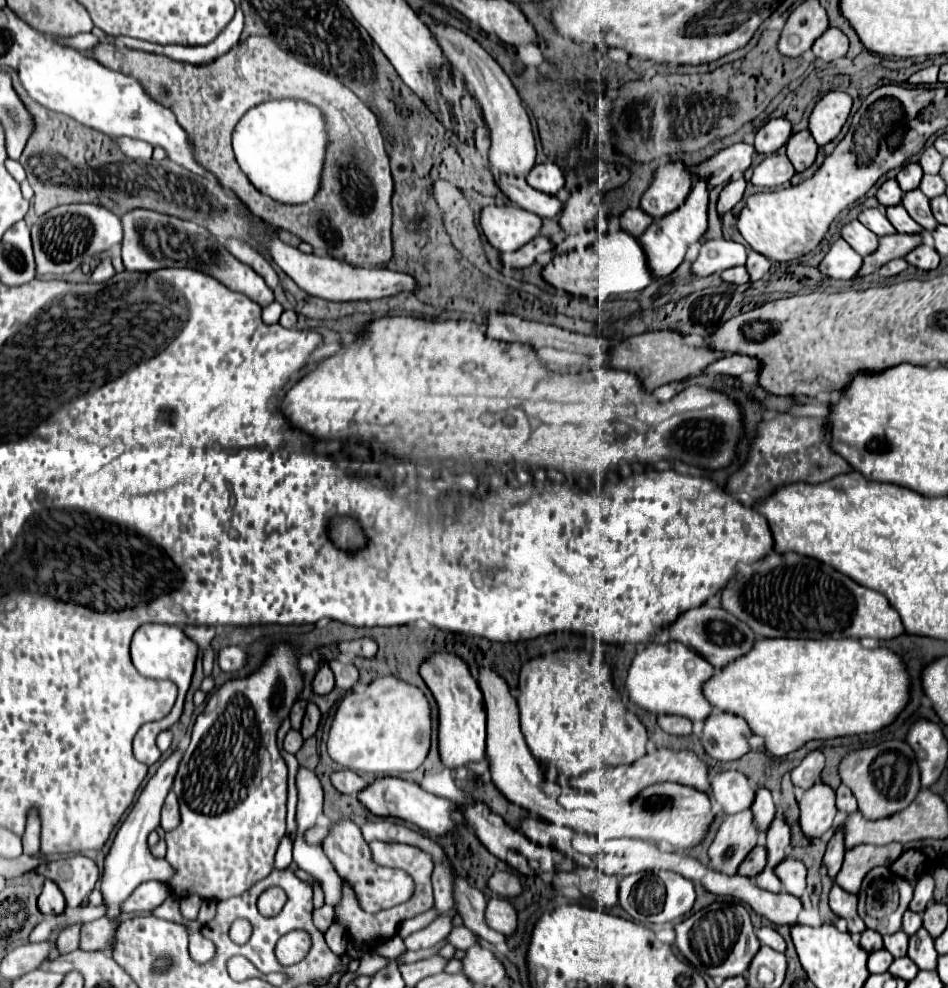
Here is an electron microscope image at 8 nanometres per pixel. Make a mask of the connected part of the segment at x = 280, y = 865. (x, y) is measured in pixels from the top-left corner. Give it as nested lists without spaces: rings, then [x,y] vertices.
[[[285,835],[281,839],[277,855],[275,855],[275,869],[287,869],[287,867],[291,867],[291,847],[293,847],[293,841],[289,839],[289,835]]]

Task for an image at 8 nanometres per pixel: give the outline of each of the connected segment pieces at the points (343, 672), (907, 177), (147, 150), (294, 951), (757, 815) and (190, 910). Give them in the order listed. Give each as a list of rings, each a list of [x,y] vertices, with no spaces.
[[[331,661],[329,667],[331,667],[333,675],[335,675],[337,687],[343,689],[343,691],[349,691],[357,683],[357,679],[359,679],[359,673],[357,673],[355,665],[343,665],[339,661]]]
[[[907,163],[907,165],[901,167],[901,171],[897,173],[895,179],[897,179],[897,183],[903,191],[911,191],[919,185],[921,177],[923,177],[923,171],[921,171],[919,163]]]
[[[111,137],[111,139],[119,145],[123,155],[127,155],[131,159],[145,159],[145,161],[151,159],[153,147],[149,143],[137,141],[137,139],[131,139],[131,137]]]
[[[291,931],[277,941],[275,955],[279,961],[301,961],[309,951],[309,935],[305,931]]]
[[[757,789],[751,811],[753,811],[753,821],[757,823],[757,831],[765,833],[771,821],[775,819],[775,803],[767,789]]]
[[[197,895],[181,899],[181,915],[183,915],[183,919],[195,921],[199,907],[201,907],[201,899],[197,899]]]

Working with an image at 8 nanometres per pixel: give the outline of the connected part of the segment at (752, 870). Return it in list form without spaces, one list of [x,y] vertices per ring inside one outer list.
[[[757,845],[757,847],[745,857],[745,861],[741,863],[741,867],[739,867],[737,873],[753,879],[755,875],[759,875],[759,873],[763,871],[763,867],[765,867],[765,847],[763,847],[763,845]]]

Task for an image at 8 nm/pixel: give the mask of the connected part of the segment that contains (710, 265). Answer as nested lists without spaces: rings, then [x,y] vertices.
[[[725,239],[705,241],[691,269],[697,277],[705,277],[705,275],[721,273],[729,267],[745,265],[745,259],[747,259],[747,249],[741,243],[725,241]]]

